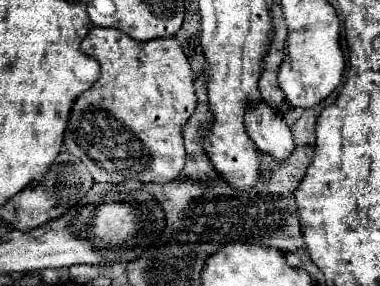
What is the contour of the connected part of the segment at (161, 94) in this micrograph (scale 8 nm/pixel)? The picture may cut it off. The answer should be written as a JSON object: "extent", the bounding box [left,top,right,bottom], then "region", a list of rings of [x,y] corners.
{"extent":[65,26,197,184],"region":[[[93,26],[85,40],[81,42],[81,50],[101,64],[101,78],[97,84],[83,92],[75,100],[71,110],[69,126],[65,132],[65,150],[77,156],[87,170],[91,172],[95,182],[155,182],[167,184],[179,176],[185,166],[185,148],[181,130],[191,118],[197,106],[195,94],[195,80],[185,50],[179,46],[175,38],[165,40],[149,40],[141,44],[133,40],[125,32],[117,28],[99,28]]]}

